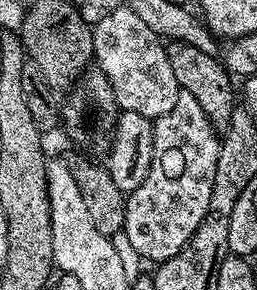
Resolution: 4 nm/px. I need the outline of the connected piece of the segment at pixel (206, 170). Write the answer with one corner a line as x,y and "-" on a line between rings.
179,92
172,111
153,118
154,146
152,147
152,167
140,187
132,191
126,198
126,218
122,232
126,233
142,259
161,263
176,256
192,239
193,233
200,226
208,211
208,203
212,194
213,179
216,174
219,130
210,124
208,115
200,108
200,103
192,99
190,93

